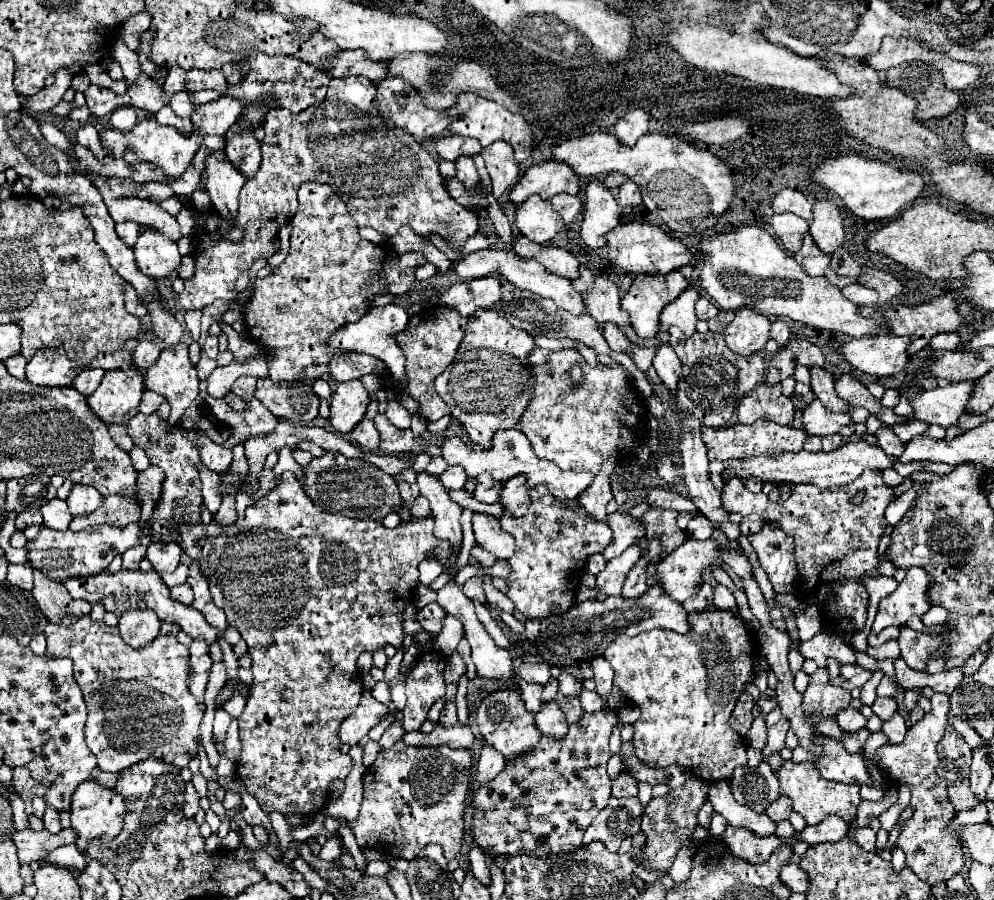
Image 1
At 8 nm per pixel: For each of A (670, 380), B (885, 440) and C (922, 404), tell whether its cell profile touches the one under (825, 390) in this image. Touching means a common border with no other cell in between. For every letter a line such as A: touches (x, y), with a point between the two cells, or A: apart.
A: apart
B: apart
C: apart

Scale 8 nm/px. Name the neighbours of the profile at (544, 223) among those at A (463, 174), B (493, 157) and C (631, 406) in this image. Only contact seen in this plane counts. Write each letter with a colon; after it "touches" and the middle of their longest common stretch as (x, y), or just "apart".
A: apart
B: apart
C: apart

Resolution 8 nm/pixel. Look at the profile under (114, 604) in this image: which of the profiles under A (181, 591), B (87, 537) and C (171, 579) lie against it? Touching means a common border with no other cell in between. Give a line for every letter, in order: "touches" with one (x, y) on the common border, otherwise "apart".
A: touches (177, 600)
B: touches (85, 575)
C: touches (163, 581)

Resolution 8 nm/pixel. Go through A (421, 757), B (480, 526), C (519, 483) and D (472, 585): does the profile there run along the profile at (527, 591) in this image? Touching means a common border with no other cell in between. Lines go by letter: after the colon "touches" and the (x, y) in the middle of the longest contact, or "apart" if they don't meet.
A: apart
B: touches (511, 534)
C: touches (525, 511)
D: apart

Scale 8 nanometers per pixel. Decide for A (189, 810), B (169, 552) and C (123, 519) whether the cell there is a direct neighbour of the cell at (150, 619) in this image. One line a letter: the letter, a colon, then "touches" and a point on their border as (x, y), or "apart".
A: apart
B: apart
C: apart

